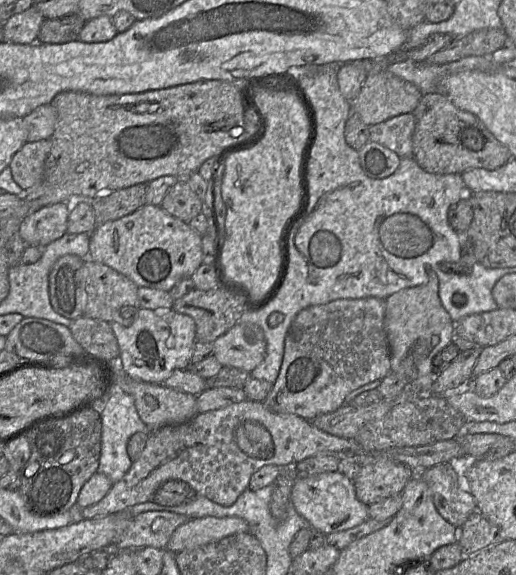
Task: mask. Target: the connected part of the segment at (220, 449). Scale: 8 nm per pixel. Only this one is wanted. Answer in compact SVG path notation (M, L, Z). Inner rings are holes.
M246 399L221 409L198 413L191 420L152 430L145 448L121 480L111 486L98 503L83 508L84 519L119 513L151 501L157 489L168 480L182 480L196 492L220 505L231 505L248 488L251 476L265 465L292 467L316 454L330 454L339 460L351 460L360 465L389 459L404 464L413 471L455 462L459 466L470 461L457 439L438 441L423 446L369 451L354 439L330 435L316 428L310 420L290 413L276 413L263 402Z

